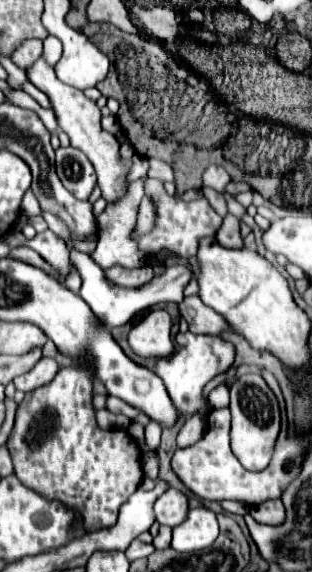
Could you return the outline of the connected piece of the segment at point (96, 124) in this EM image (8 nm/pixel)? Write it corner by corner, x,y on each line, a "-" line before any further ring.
40,56
26,72
28,72
28,80
50,98
52,108
54,108
54,112
58,116
60,130
64,130
68,134
70,144
74,148
82,150
90,158
90,162
94,164
96,174
98,174
98,186
102,190
102,198
106,202
114,202
120,196
124,196
124,192
126,192
126,188
124,188
124,176
126,176
126,172
130,168
130,160
126,160
126,162
120,160
120,156
118,156
120,144
116,142
114,134
102,130
102,126
100,126
100,108
96,106
96,102
90,100
90,98
86,98
82,90
70,88
68,84
62,84
58,80
56,72
54,72
54,66
50,66
44,60
44,56

